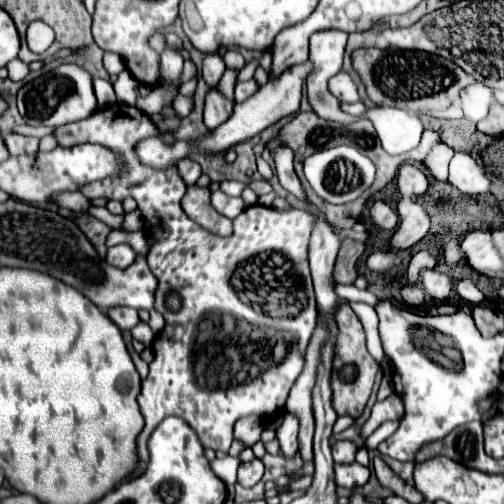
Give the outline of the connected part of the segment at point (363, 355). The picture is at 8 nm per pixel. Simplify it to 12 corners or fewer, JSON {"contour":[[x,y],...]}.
{"contour":[[348,304],[340,336],[332,404],[342,416],[364,408],[378,374],[364,328]]}

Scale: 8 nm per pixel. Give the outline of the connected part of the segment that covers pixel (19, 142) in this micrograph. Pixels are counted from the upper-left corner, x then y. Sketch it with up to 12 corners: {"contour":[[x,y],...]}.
{"contour":[[4,134],[10,154],[34,154],[38,138]]}

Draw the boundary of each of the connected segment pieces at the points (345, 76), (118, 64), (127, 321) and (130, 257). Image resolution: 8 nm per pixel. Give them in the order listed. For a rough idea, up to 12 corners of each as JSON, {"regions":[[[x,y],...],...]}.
{"regions":[[[348,72],[328,82],[340,102],[358,102],[356,82]],[[105,52],[103,65],[107,72],[125,69],[122,58]],[[124,306],[108,310],[120,330],[140,322],[138,312]],[[128,244],[108,248],[106,260],[116,268],[128,268],[136,252]]]}

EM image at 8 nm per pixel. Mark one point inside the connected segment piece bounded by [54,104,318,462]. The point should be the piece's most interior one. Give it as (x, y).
(252, 287)

